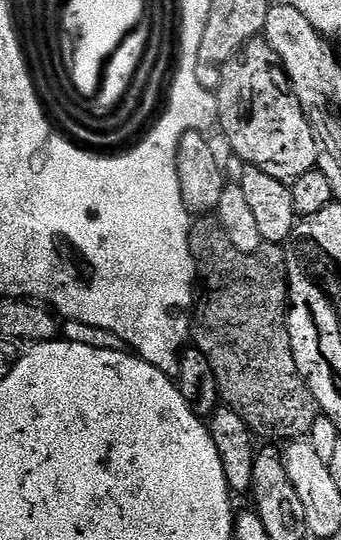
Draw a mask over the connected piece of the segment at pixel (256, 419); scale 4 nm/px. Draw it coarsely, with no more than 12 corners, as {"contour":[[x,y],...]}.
{"contour":[[192,224],[193,341],[256,438],[321,410],[291,345],[284,246]]}

